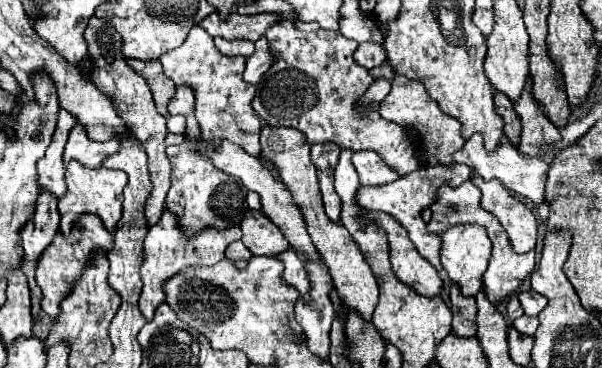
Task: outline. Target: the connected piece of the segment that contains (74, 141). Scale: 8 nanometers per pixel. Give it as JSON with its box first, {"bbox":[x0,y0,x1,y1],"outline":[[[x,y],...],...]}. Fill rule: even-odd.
{"bbox":[64,125,120,169],"outline":[[[74,125],[64,149],[64,165],[68,165],[70,161],[80,161],[84,167],[96,169],[104,157],[112,155],[112,151],[116,151],[116,147],[120,147],[120,143],[116,143],[116,139],[112,139],[112,143],[92,143],[86,135],[84,129]]]}

